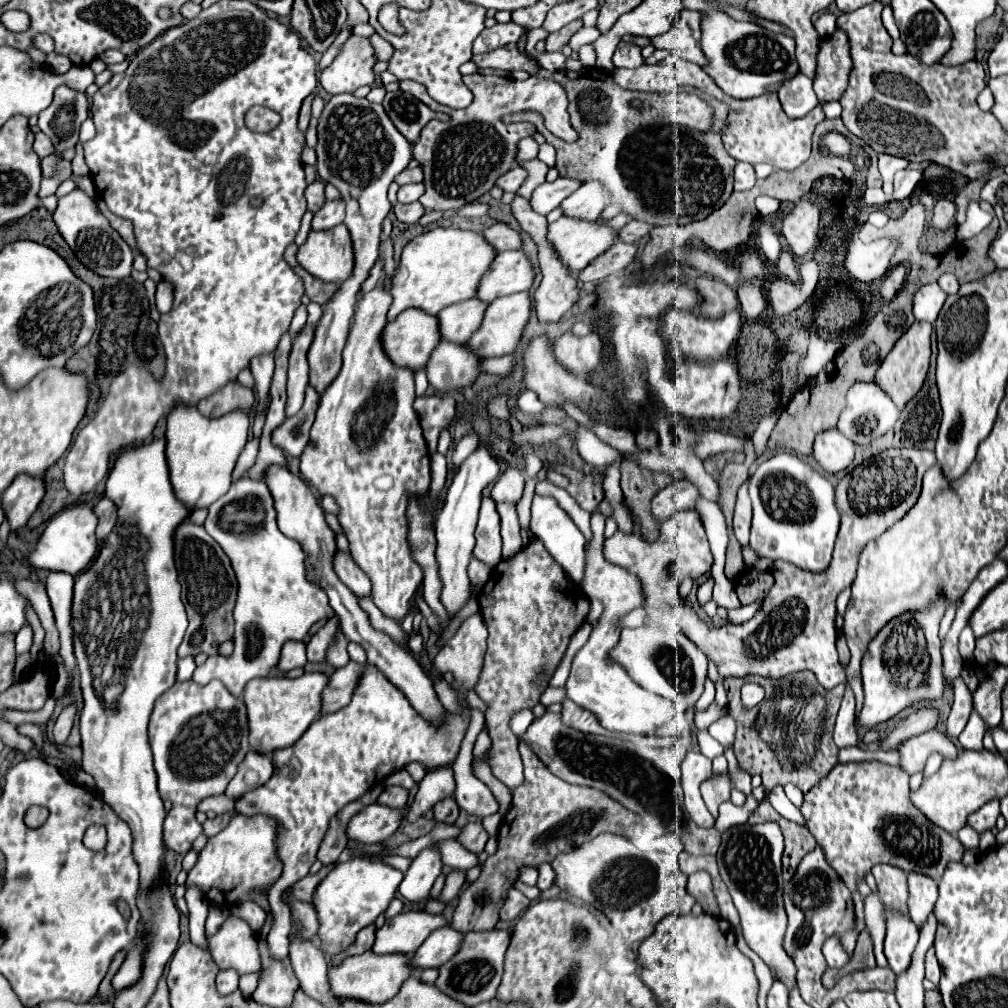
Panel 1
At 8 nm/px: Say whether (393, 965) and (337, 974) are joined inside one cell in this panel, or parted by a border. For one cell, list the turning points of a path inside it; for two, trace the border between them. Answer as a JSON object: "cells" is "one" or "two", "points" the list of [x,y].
{"cells":"one","points":[[365,965]]}

